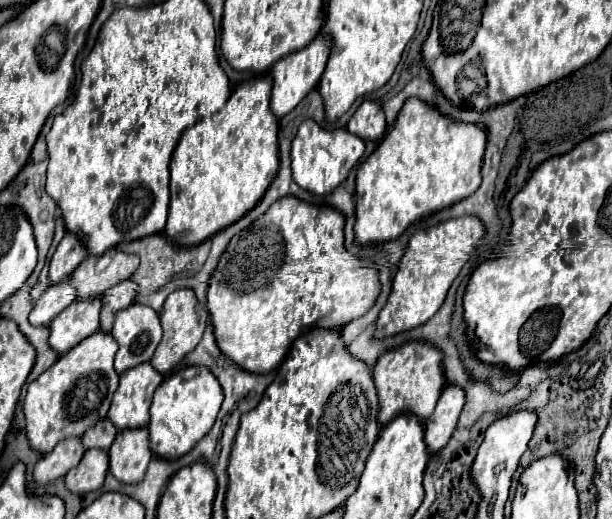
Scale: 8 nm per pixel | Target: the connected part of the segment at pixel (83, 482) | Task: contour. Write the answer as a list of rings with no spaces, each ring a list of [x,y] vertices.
[[[98,448],[86,450],[80,464],[76,466],[76,472],[72,468],[64,476],[66,488],[78,496],[84,496],[88,492],[96,492],[102,488],[106,472],[108,472],[108,454]]]

